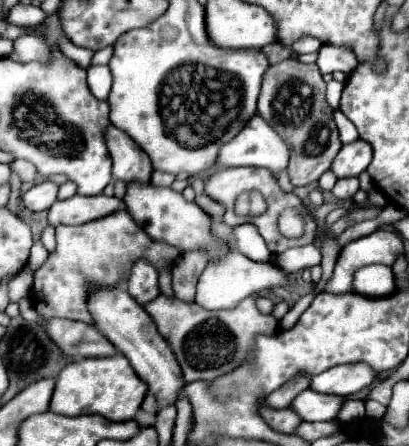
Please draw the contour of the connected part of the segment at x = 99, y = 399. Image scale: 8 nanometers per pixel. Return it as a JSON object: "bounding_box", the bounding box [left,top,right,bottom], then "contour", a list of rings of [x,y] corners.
{"bounding_box":[50,353,146,421],"contour":[[[122,353],[106,359],[78,359],[66,365],[56,377],[50,411],[70,417],[80,413],[98,413],[110,421],[130,421],[134,419],[146,391],[146,383],[138,379]]]}

